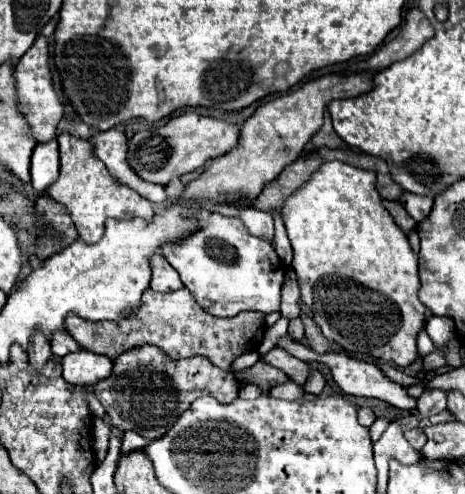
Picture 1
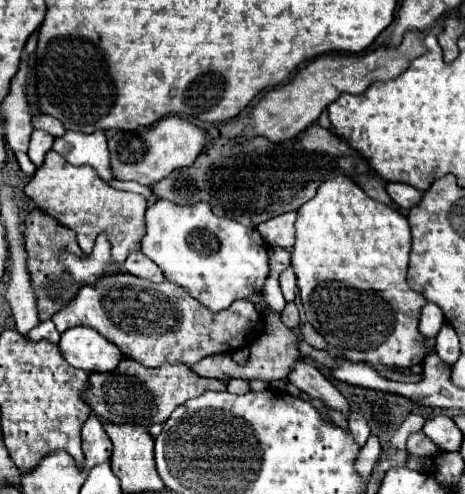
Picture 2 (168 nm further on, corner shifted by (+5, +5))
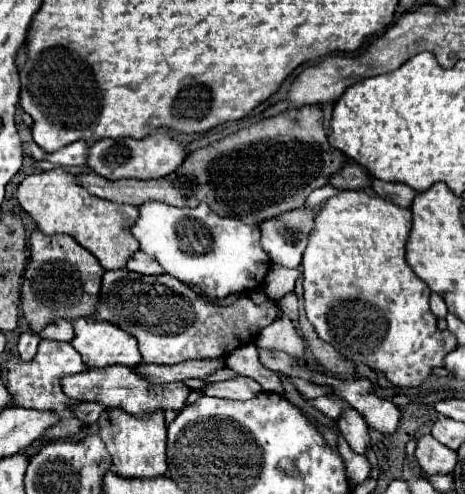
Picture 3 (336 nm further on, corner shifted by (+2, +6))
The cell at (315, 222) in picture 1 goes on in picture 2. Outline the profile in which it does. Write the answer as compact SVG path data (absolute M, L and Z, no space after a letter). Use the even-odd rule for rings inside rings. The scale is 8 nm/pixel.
M339 175L331 181L325 181L317 195L301 205L295 227L297 241L291 253L291 265L297 275L297 287L305 315L309 323L323 335L323 339L333 345L333 349L337 349L339 355L351 363L409 369L433 353L433 347L425 345L425 337L417 329L421 307L427 303L427 299L413 291L407 283L407 261L411 251L411 231L407 217L389 205L373 201L349 177ZM369 293L381 297L387 307L369 307Z

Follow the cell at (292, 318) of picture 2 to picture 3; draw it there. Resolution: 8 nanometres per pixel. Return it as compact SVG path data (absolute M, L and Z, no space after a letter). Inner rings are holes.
M290 292L290 294L286 294L282 300L280 300L280 304L282 304L282 314L286 314L290 320L298 320L298 300L296 300L296 294L294 292Z

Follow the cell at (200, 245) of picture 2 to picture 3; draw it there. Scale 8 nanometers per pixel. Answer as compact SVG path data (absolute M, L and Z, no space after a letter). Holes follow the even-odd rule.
M146 202L140 206L140 218L132 226L132 234L140 242L140 250L154 258L164 268L164 272L184 284L198 286L212 302L222 302L224 298L236 292L260 288L270 268L270 258L260 246L258 226L248 226L236 218L220 218L204 204L196 208L176 208L164 202Z

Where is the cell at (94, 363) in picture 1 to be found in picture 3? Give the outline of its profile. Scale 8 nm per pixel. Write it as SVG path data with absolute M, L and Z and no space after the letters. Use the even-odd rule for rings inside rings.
M76 318L72 320L72 324L74 338L70 344L80 352L88 368L104 368L112 364L134 368L142 362L136 338L120 330L118 326L110 322L96 322L90 318Z

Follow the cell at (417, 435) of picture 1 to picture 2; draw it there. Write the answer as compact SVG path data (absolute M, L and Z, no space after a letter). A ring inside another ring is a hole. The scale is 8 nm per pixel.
M413 433L407 439L407 451L409 451L409 455L417 455L417 457L435 457L439 453L435 443L429 437L425 437L423 433Z

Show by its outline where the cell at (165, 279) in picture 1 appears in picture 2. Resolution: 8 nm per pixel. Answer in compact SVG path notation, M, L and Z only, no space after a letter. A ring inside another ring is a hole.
M55 151L47 153L43 165L35 171L35 175L25 185L23 191L35 203L37 209L41 209L43 213L57 219L57 223L61 223L63 227L69 227L77 233L77 243L85 255L89 255L93 251L93 243L95 243L97 235L107 233L109 243L111 243L113 263L123 265L123 269L135 277L143 277L143 279L157 281L157 283L165 281L161 269L151 259L147 259L141 251L137 251L141 247L141 237L145 235L143 221L145 221L147 201L143 195L117 191L117 189L109 187L105 181L101 181L99 175L91 167L69 165Z

